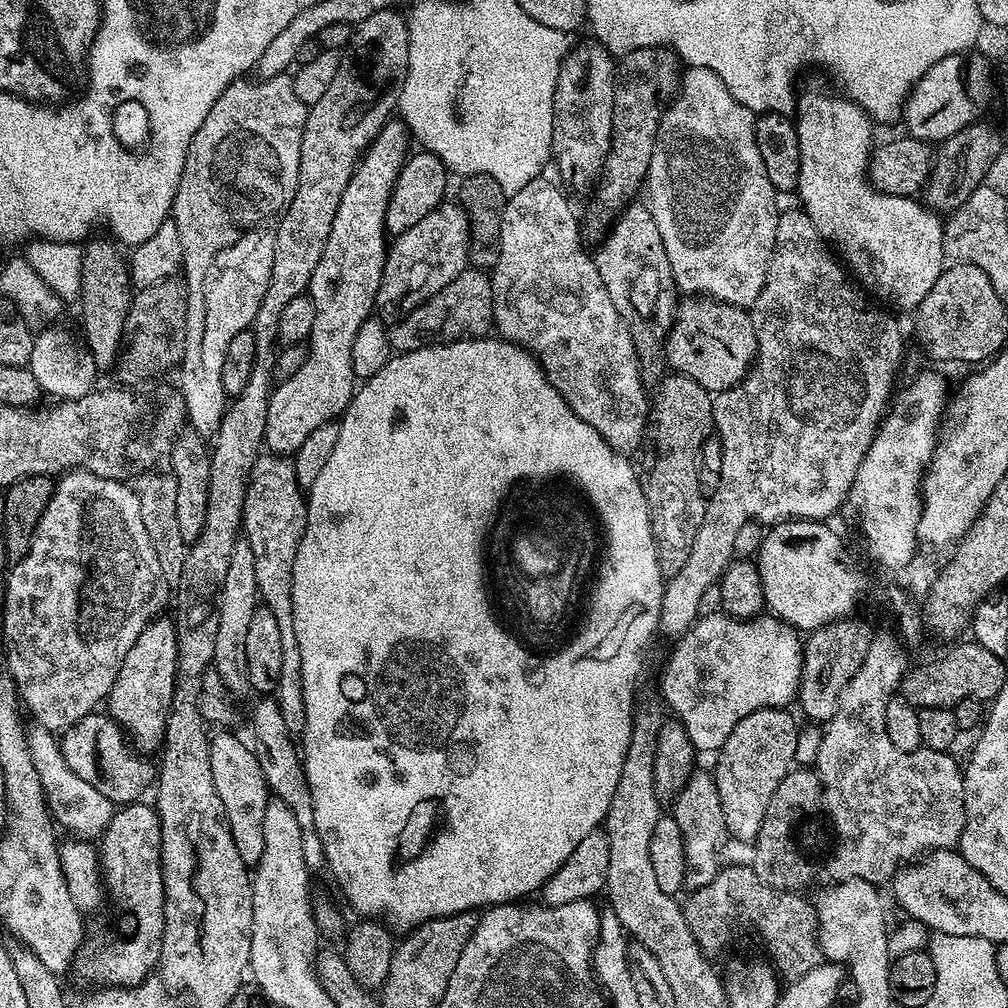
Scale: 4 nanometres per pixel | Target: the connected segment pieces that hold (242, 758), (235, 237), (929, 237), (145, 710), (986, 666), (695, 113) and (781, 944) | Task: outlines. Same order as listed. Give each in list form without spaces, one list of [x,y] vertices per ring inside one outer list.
[[[220,730],[209,739],[210,774],[214,774],[214,790],[218,790],[218,798],[222,798],[224,813],[230,826],[230,834],[234,838],[234,846],[238,846],[238,854],[245,866],[255,866],[262,858],[262,848],[266,846],[266,837],[262,834],[262,822],[266,819],[266,806],[270,799],[270,791],[257,753],[247,748],[232,730]]]
[[[288,74],[278,76],[266,76],[255,78],[241,78],[236,80],[210,106],[210,114],[206,114],[206,122],[198,126],[198,134],[190,142],[190,150],[186,154],[186,166],[182,170],[182,178],[178,182],[176,197],[172,203],[171,219],[175,220],[178,232],[182,234],[182,254],[184,263],[182,265],[182,279],[188,286],[188,309],[186,310],[186,346],[184,357],[180,359],[178,373],[180,372],[180,388],[178,394],[184,399],[184,415],[191,431],[200,436],[208,438],[216,433],[218,426],[224,417],[224,409],[230,403],[230,397],[222,386],[222,362],[226,362],[226,349],[230,341],[237,334],[249,331],[256,321],[258,306],[262,306],[262,298],[266,294],[266,286],[270,282],[270,274],[274,266],[274,238],[276,237],[276,226],[280,222],[285,210],[290,206],[294,198],[294,190],[298,186],[298,170],[300,169],[300,151],[302,150],[302,130],[306,126],[309,105],[304,104],[295,94],[292,85],[293,77]]]
[[[812,80],[805,88],[799,89],[794,109],[800,151],[800,173],[796,187],[801,200],[799,203],[810,222],[814,222],[818,234],[835,249],[847,271],[859,281],[865,293],[873,297],[876,295],[877,301],[885,300],[880,302],[889,309],[915,310],[922,298],[930,294],[934,282],[938,282],[938,278],[944,273],[944,224],[941,217],[925,207],[919,199],[911,196],[891,196],[872,187],[870,161],[874,151],[874,121],[864,109],[849,100],[847,95],[836,92],[831,92],[824,80]]]
[[[172,618],[164,619],[149,619],[148,627],[138,634],[138,642],[130,646],[130,654],[126,654],[106,701],[107,715],[124,729],[140,750],[159,749],[163,745],[176,689],[176,622]]]
[[[975,642],[960,643],[953,643],[949,652],[942,653],[937,660],[932,660],[929,664],[920,664],[917,668],[915,665],[900,681],[899,691],[917,710],[953,708],[958,702],[962,702],[962,698],[991,702],[995,700],[998,690],[1002,690],[1002,682],[1006,679],[1005,661],[990,654],[986,646]]]
[[[689,67],[683,73],[680,90],[676,93],[671,104],[663,109],[660,117],[660,129],[656,139],[656,149],[650,162],[650,170],[646,181],[646,203],[652,209],[654,224],[658,226],[658,234],[662,234],[662,244],[666,250],[666,258],[672,267],[672,277],[676,279],[676,288],[684,294],[695,294],[700,298],[711,298],[721,304],[732,304],[735,308],[751,309],[758,294],[762,294],[762,286],[766,282],[768,267],[772,261],[772,252],[776,248],[776,231],[780,212],[776,208],[778,193],[773,188],[770,178],[766,178],[766,166],[762,166],[762,154],[758,154],[756,141],[756,116],[749,108],[742,106],[734,94],[722,82],[714,70]]]
[[[736,864],[733,868],[721,867],[714,882],[691,893],[687,897],[689,900],[683,901],[682,907],[686,922],[705,956],[716,958],[731,942],[741,912],[756,927],[757,934],[768,943],[767,955],[777,973],[781,977],[795,978],[822,963],[816,909],[802,897],[794,892],[777,892],[775,888],[762,883],[750,866],[744,865],[743,868]]]

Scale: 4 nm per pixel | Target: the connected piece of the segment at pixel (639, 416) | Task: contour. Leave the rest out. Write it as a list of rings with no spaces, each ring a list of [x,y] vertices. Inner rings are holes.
[[[544,179],[530,181],[504,201],[500,243],[495,253],[496,269],[490,272],[494,328],[503,339],[535,353],[552,385],[562,394],[574,414],[582,418],[582,422],[594,426],[594,430],[598,430],[604,441],[617,452],[632,454],[639,446],[650,420],[650,400],[644,397],[646,380],[640,375],[636,347],[624,319],[610,300],[606,282],[596,268],[595,259],[590,252],[588,256],[587,250],[580,245],[582,224],[579,219],[576,221],[564,197],[565,189],[559,183],[551,184]]]

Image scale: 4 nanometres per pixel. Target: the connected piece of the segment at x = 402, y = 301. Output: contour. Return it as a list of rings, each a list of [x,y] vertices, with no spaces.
[[[445,202],[426,214],[418,226],[410,226],[410,230],[399,233],[393,240],[396,241],[391,241],[388,257],[384,259],[384,273],[376,295],[379,315],[388,322],[396,322],[410,315],[419,304],[438,294],[438,290],[469,267],[468,213],[459,203]]]

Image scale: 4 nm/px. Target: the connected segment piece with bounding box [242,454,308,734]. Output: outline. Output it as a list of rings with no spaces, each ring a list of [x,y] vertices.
[[[261,454],[256,457],[248,493],[244,499],[243,535],[254,554],[256,591],[263,607],[274,614],[278,630],[282,630],[282,670],[274,693],[284,722],[291,734],[300,734],[305,726],[305,698],[302,686],[302,658],[294,634],[294,558],[306,526],[308,506],[305,493],[296,480],[296,466],[280,454]]]

